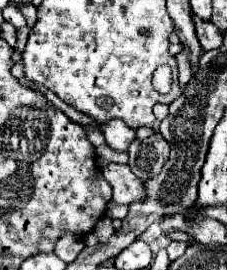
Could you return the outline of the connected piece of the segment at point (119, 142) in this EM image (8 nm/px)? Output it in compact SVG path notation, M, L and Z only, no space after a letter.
M121 119L119 121L109 121L105 125L101 125L103 129L103 135L105 135L105 141L107 145L117 151L117 153L123 153L129 149L129 145L133 143L135 139L135 131L131 127L127 127Z

